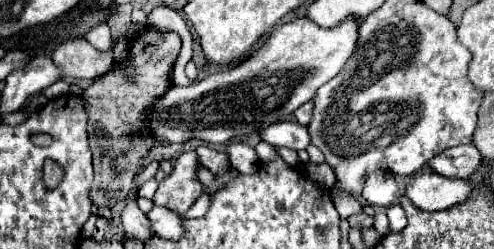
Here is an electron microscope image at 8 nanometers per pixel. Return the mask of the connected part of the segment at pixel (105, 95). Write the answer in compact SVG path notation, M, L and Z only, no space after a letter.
M146 28L142 30L140 38L136 38L130 46L130 66L136 72L136 82L130 84L122 68L112 68L84 92L84 102L88 110L88 138L94 152L94 182L90 190L90 200L96 208L112 208L114 204L126 200L128 194L134 190L134 178L140 170L140 160L148 156L154 144L152 138L142 134L140 130L142 124L146 124L146 106L150 106L170 88L170 72L180 46L182 40L176 32L158 34L154 28Z

